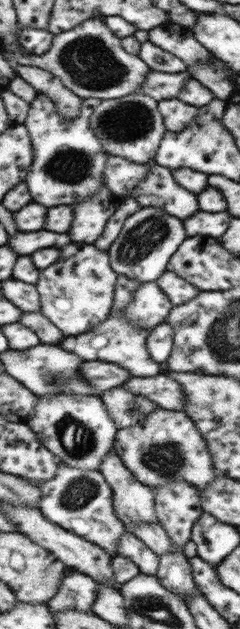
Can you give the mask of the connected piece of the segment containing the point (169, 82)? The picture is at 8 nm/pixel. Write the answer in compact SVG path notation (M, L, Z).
M149 70L140 87L140 93L148 95L158 102L175 99L189 78L191 78L191 73L188 70L175 74Z

